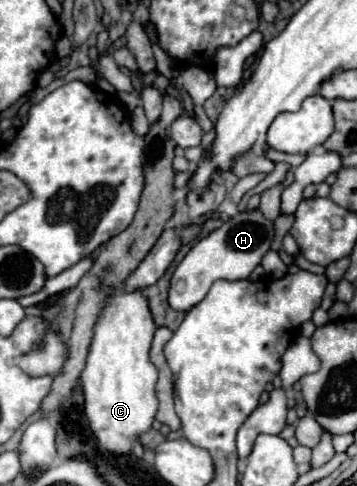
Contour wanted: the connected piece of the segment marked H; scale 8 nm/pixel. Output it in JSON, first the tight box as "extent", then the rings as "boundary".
{"extent":[168,210,274,312],"boundary":[[[260,210],[254,212],[240,212],[228,222],[222,224],[222,228],[214,230],[210,236],[200,240],[176,266],[172,280],[170,280],[170,292],[168,292],[168,304],[178,312],[188,312],[198,302],[204,300],[210,286],[216,280],[228,280],[238,282],[250,276],[250,272],[260,264],[262,256],[270,250],[270,242],[274,236],[274,226],[270,220],[266,220]]]}

